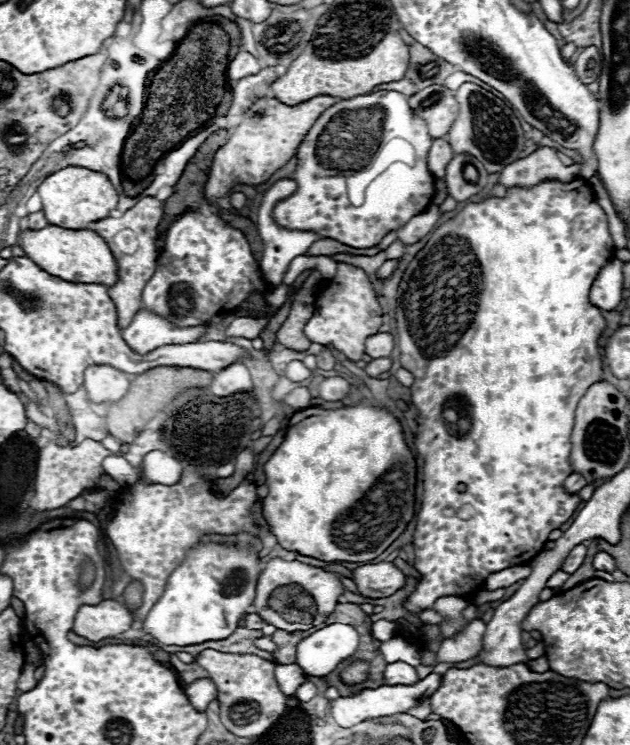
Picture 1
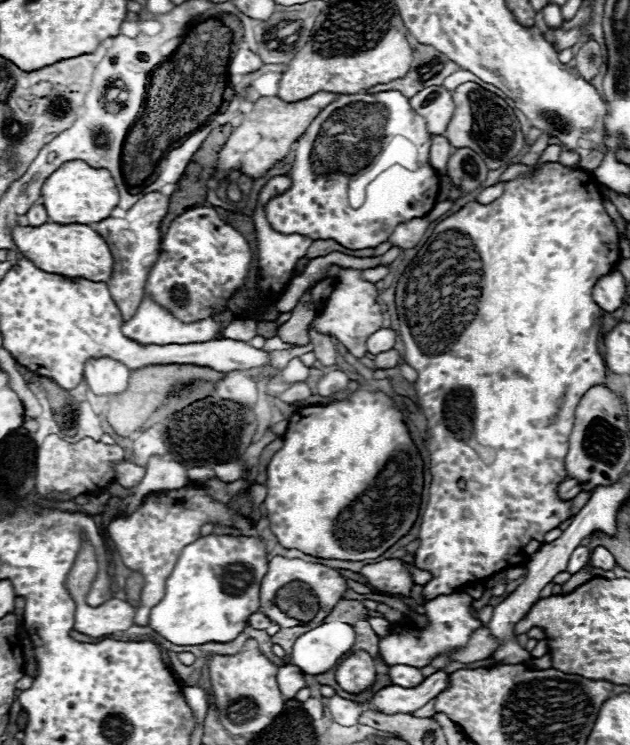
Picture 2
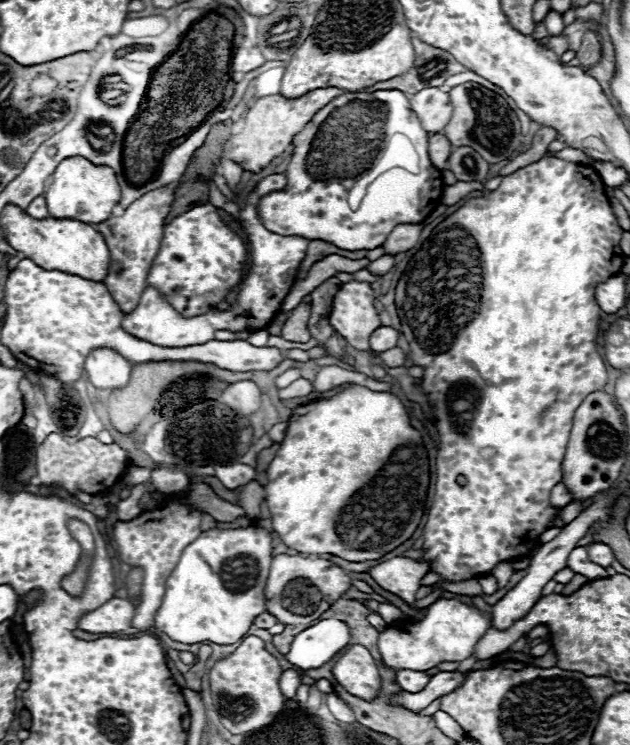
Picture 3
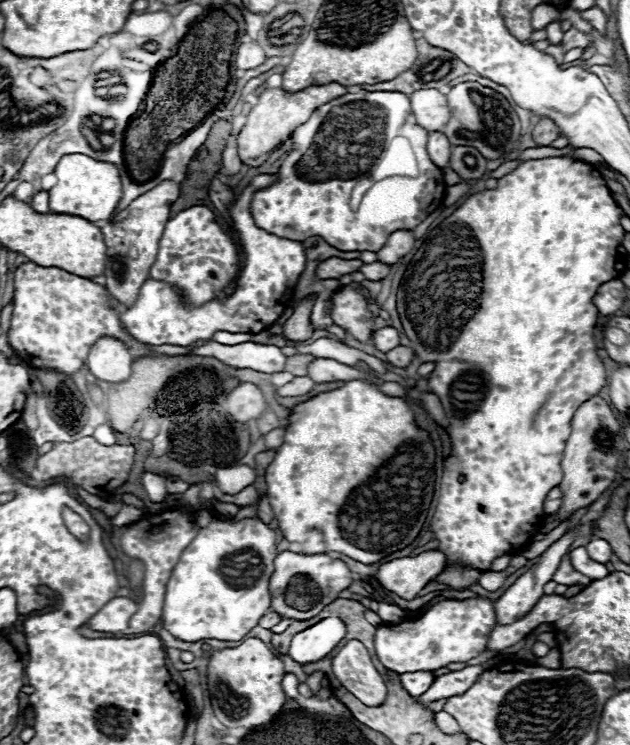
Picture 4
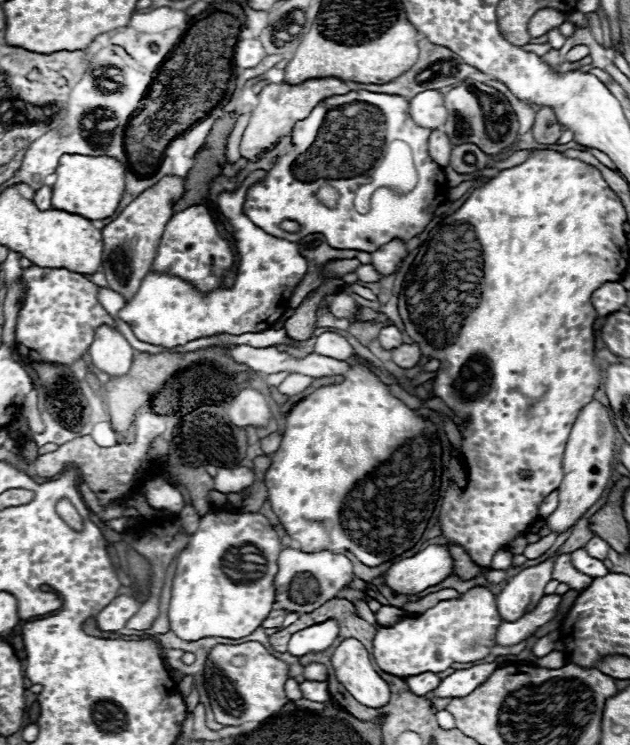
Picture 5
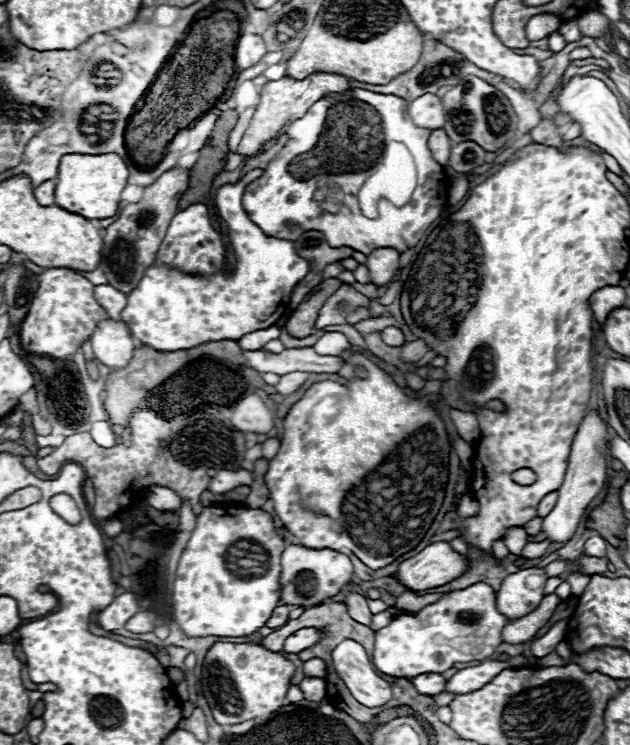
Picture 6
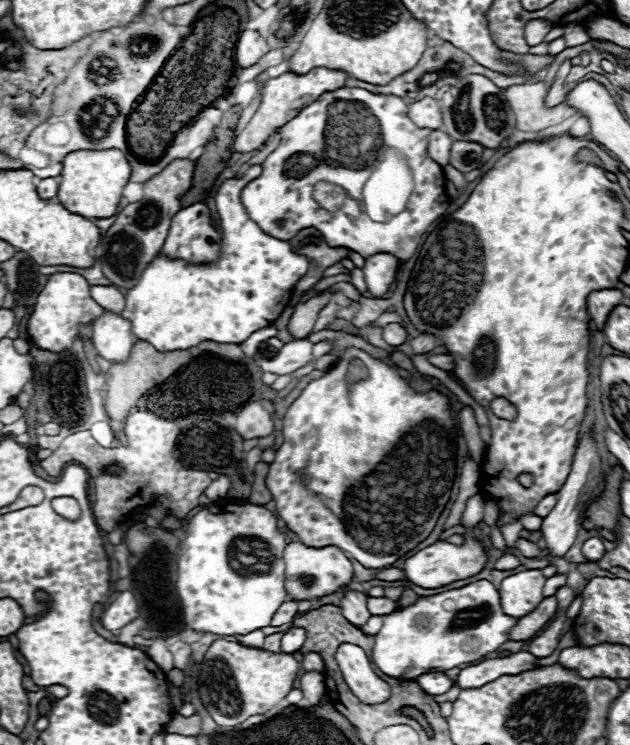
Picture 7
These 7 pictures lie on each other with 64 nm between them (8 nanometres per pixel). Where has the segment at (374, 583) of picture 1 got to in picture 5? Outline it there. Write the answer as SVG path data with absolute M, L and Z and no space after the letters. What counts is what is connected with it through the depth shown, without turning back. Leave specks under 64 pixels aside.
M428 546L412 558L394 562L384 572L384 582L398 594L414 596L428 586L446 580L452 572L452 556L446 546Z

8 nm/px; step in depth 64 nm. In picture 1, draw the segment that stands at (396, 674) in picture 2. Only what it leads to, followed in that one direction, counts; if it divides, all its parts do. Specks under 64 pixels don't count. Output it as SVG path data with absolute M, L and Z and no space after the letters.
M388 664L384 670L384 684L416 684L416 670L408 664Z

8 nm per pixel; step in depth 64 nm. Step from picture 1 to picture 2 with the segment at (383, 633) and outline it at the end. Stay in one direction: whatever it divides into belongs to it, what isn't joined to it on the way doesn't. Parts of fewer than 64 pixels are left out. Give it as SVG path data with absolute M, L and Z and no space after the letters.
M370 618L368 622L370 622L370 626L374 628L374 632L376 632L376 636L378 636L378 638L388 636L388 634L390 634L390 630L392 630L392 624L390 624L386 618Z

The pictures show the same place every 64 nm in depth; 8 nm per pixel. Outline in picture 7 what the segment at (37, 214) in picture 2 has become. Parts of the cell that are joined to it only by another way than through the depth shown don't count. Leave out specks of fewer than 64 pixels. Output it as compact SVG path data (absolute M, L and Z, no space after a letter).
M44 178L36 184L36 192L42 200L50 200L50 198L56 198L56 192L58 192L58 182L56 178Z

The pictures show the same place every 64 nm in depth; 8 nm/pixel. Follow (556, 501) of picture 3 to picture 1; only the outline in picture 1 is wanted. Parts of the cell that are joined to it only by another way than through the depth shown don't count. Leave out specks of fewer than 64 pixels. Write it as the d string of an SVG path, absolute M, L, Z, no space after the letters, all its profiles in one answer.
M578 472L570 474L570 476L566 478L566 482L564 482L564 488L566 488L568 492L578 492L578 490L582 490L584 486L586 486L586 480L584 480L584 476L580 476Z

